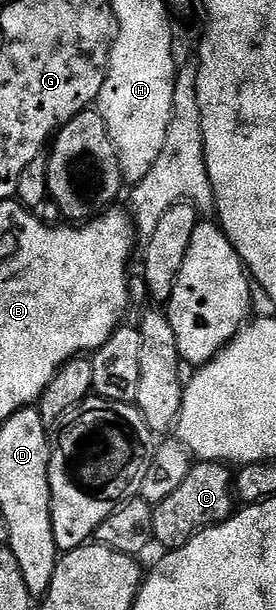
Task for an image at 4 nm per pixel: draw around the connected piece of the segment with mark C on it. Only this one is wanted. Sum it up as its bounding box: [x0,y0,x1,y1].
[152,462,234,549]

